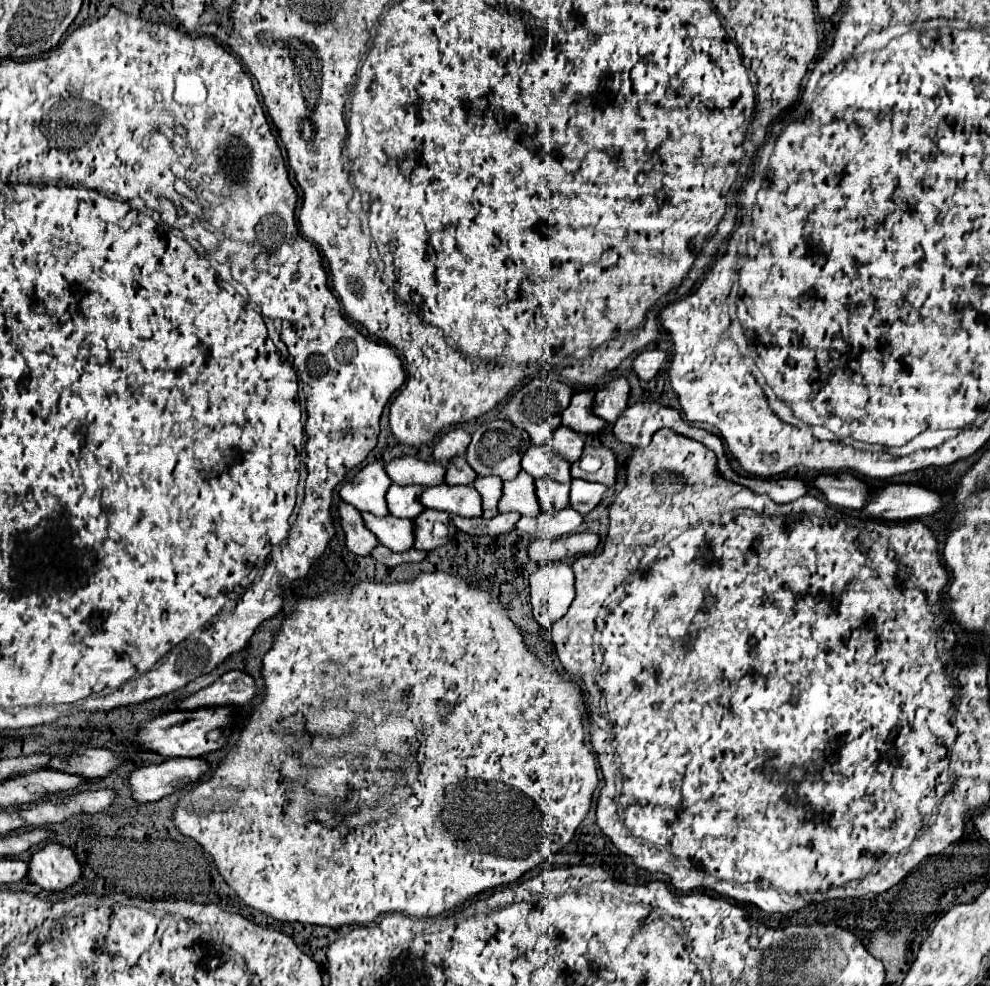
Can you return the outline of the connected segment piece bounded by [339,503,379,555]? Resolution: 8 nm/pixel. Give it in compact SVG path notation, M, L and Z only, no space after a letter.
M341 503L341 505L339 505L339 515L341 515L341 527L343 527L343 531L345 531L347 547L349 547L355 555L371 555L371 551L375 549L375 545L377 545L379 541L377 541L375 535L367 529L361 513L355 511L355 507L351 507L349 503Z

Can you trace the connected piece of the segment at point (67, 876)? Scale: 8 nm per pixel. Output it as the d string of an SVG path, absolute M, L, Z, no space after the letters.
M45 845L29 861L29 881L45 891L63 891L83 877L83 863L61 845Z

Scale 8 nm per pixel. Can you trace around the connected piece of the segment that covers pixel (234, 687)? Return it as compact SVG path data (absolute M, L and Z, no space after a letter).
M227 671L213 685L187 697L177 709L187 711L187 709L195 709L195 707L211 707L211 705L225 705L225 703L245 705L255 695L257 695L257 685L249 673Z

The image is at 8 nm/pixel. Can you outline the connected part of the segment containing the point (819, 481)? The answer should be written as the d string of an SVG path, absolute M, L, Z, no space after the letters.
M843 471L819 475L815 479L815 487L823 491L823 495L831 505L845 507L845 509L863 507L863 499L867 499L867 491L869 491L861 479Z

